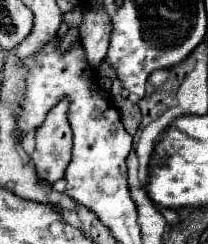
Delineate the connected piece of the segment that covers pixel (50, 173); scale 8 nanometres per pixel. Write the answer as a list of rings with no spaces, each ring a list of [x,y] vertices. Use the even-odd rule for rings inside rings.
[[[66,100],[50,110],[44,124],[36,130],[36,148],[30,156],[38,180],[52,186],[64,178],[66,166],[70,164],[72,130],[66,116]]]

